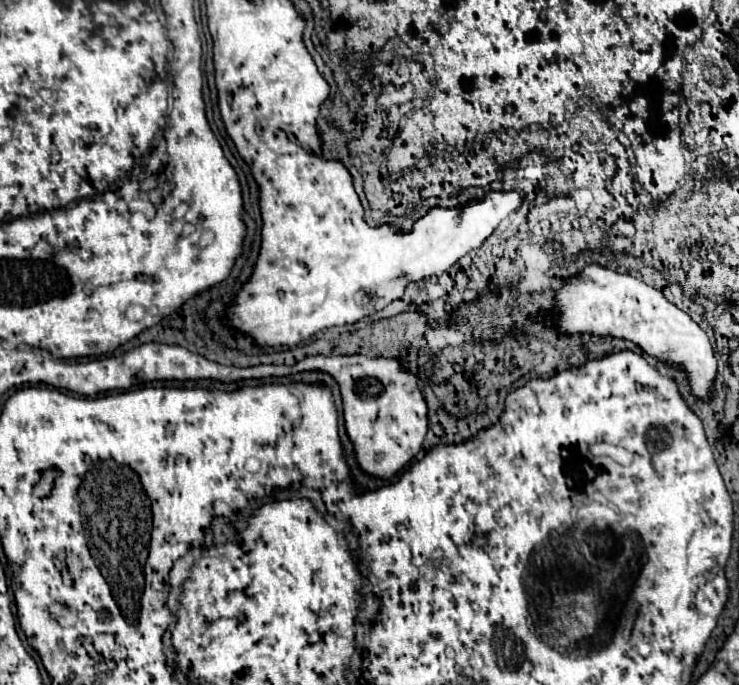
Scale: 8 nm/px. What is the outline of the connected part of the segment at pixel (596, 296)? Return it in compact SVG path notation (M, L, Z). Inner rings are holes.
M589 263L575 277L565 279L563 287L555 293L555 305L549 311L539 311L531 321L543 321L547 327L555 327L561 335L597 335L597 337L621 337L639 345L645 353L667 361L681 363L689 373L691 391L699 399L711 399L713 381L717 375L717 359L713 355L709 337L705 331L681 309L669 303L661 291L649 287L641 279L629 273L611 271L599 263Z

